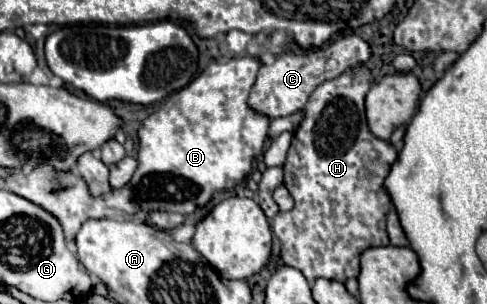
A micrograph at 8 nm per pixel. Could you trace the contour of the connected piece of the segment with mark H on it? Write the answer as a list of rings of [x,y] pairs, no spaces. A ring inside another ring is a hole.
[[[364,65],[344,71],[340,77],[318,85],[304,107],[304,121],[294,131],[288,157],[282,165],[284,185],[294,197],[294,207],[290,211],[280,211],[272,219],[272,231],[280,239],[280,257],[288,267],[302,271],[302,275],[312,285],[314,279],[324,277],[344,283],[356,277],[360,271],[360,255],[368,247],[388,245],[386,233],[386,213],[392,207],[390,195],[384,189],[384,179],[394,165],[398,151],[378,137],[374,137],[366,125],[364,97],[370,89],[370,71]]]

